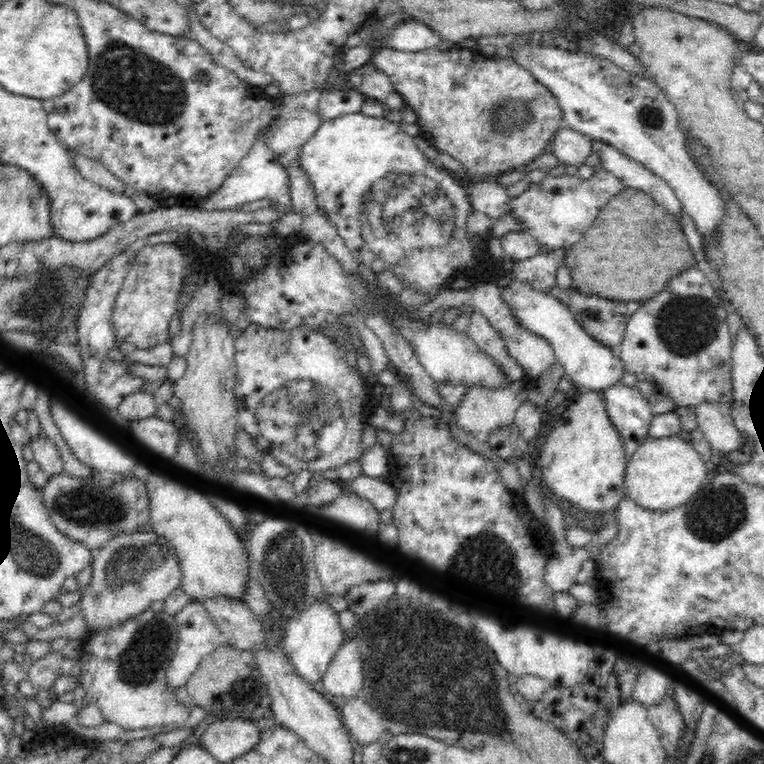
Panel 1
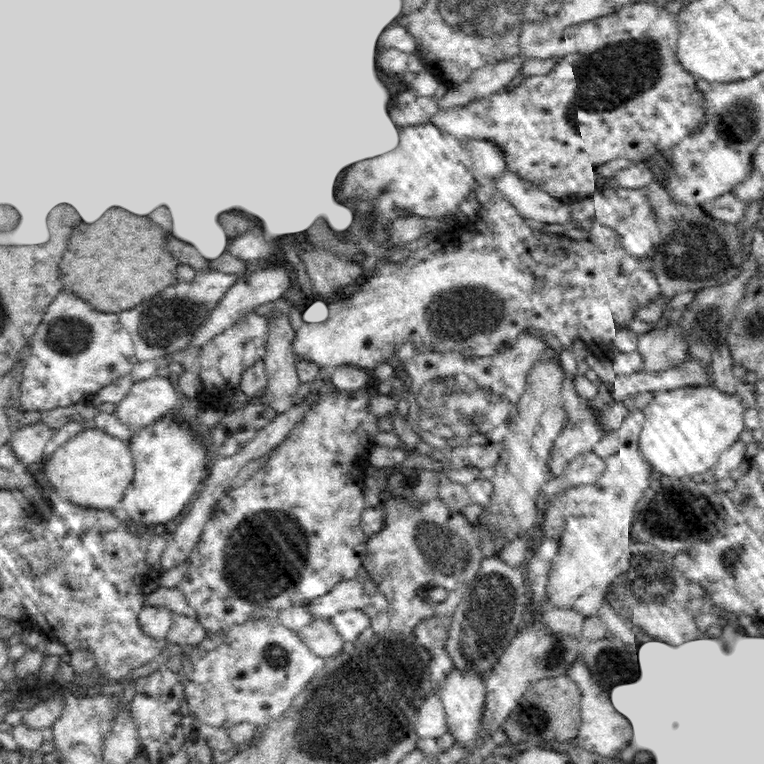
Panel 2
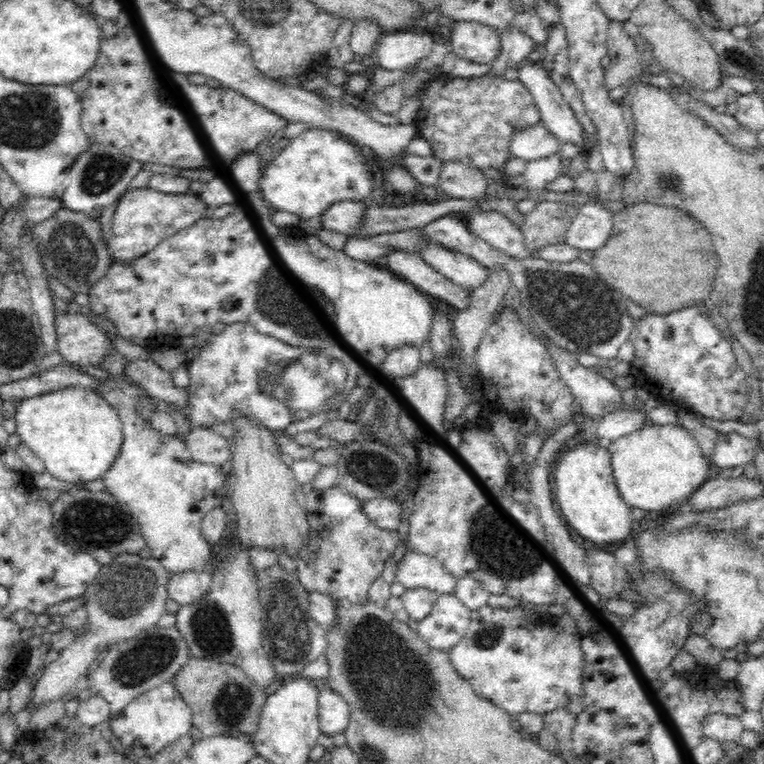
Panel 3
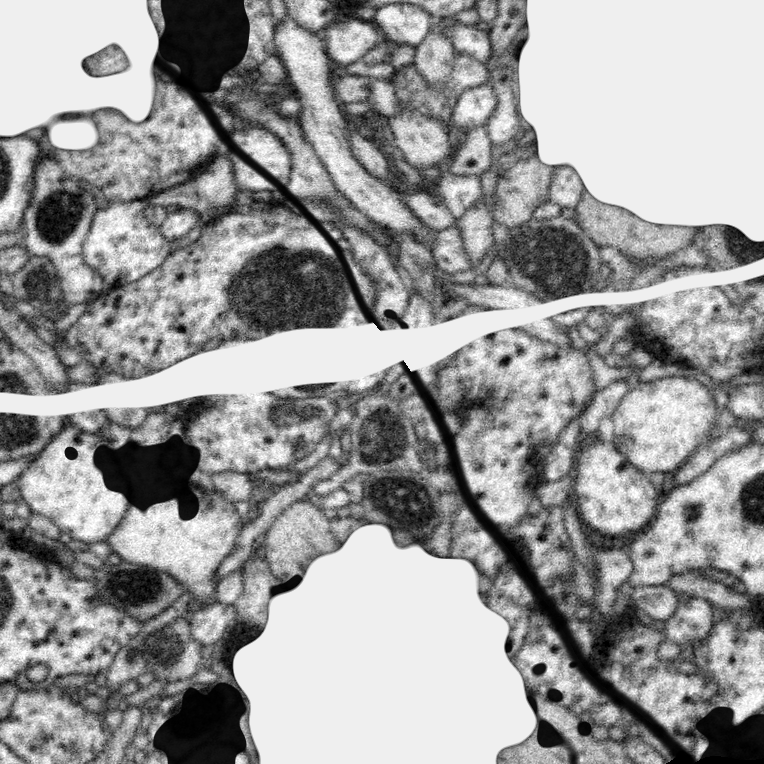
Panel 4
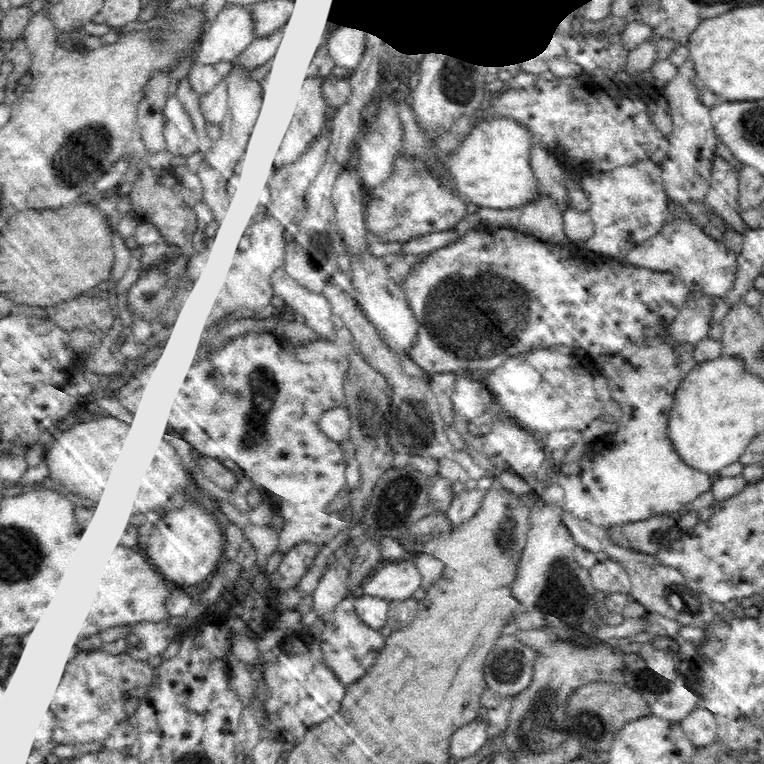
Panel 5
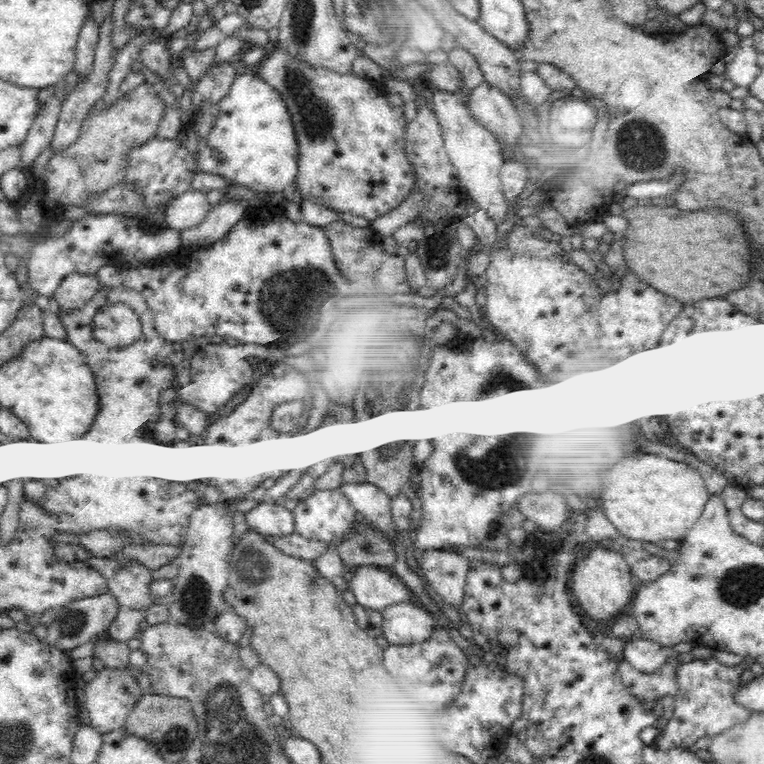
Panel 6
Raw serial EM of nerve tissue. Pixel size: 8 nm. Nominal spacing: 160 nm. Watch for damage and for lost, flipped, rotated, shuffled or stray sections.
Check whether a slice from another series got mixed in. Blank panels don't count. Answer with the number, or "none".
none

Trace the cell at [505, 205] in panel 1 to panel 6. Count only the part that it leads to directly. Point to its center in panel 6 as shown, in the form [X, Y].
[459, 57]

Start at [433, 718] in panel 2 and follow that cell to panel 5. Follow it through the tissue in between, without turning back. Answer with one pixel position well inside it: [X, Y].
[466, 741]

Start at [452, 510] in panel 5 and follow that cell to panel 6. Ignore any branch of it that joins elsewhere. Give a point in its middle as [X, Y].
[268, 518]

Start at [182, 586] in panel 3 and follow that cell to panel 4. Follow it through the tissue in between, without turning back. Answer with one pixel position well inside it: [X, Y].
[208, 624]

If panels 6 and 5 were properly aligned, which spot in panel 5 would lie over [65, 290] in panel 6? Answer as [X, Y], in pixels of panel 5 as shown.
[711, 302]

